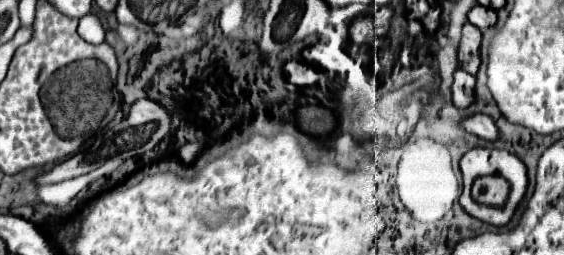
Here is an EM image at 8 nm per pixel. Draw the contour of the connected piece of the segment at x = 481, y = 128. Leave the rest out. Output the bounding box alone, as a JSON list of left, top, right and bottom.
[463,114,501,140]

